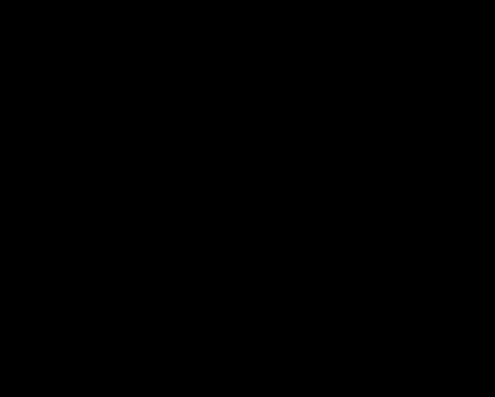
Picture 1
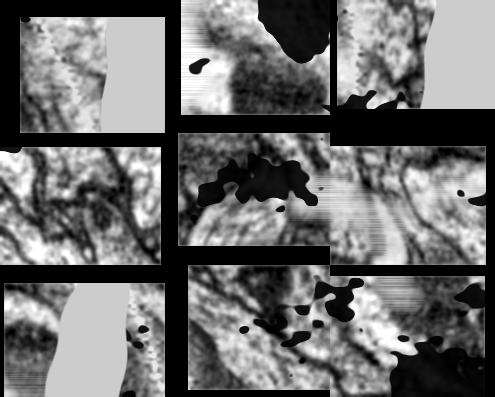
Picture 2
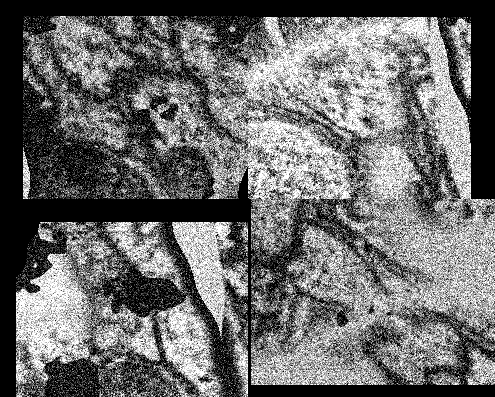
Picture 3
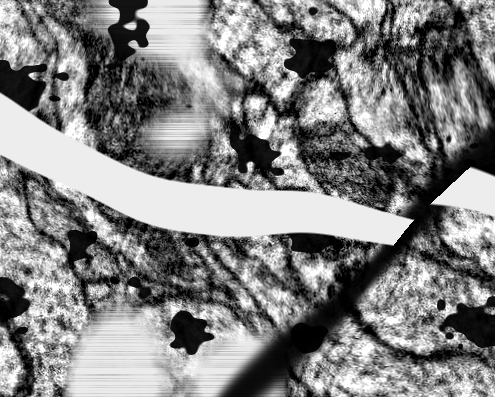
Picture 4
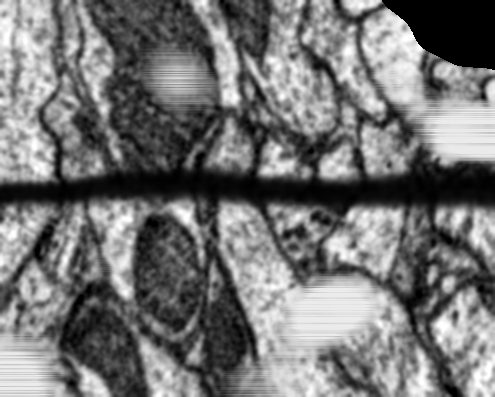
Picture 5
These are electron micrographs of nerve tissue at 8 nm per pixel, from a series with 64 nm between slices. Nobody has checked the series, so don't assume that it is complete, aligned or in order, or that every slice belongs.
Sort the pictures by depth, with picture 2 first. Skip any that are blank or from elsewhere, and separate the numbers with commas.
2, 4, 5, 3

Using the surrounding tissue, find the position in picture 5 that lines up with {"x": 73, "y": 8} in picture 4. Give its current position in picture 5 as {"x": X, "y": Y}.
{"x": 117, "y": 7}

